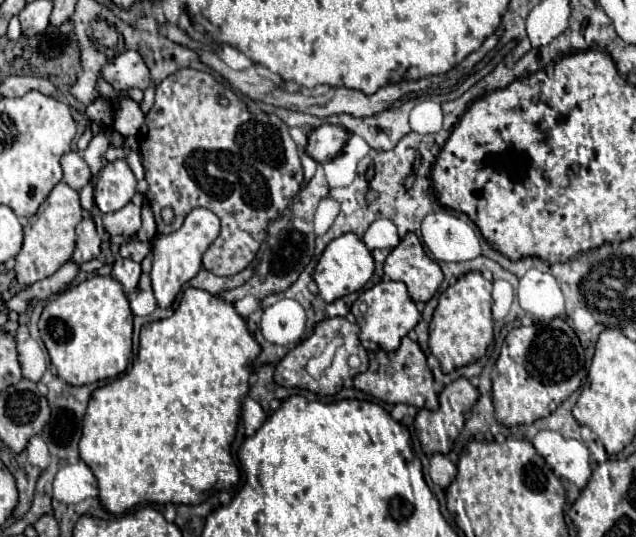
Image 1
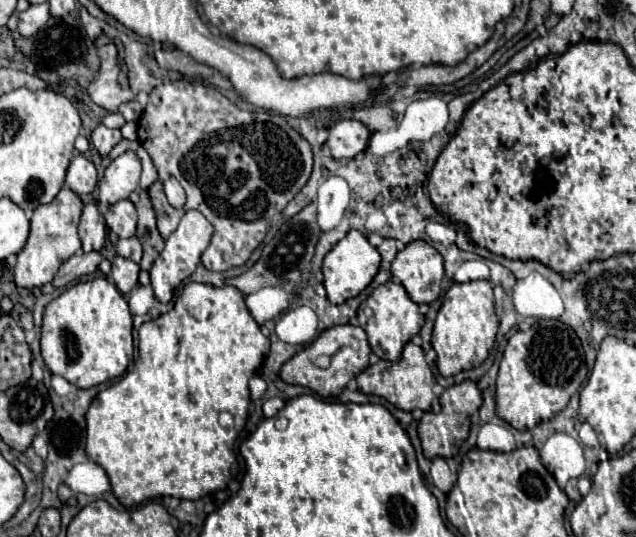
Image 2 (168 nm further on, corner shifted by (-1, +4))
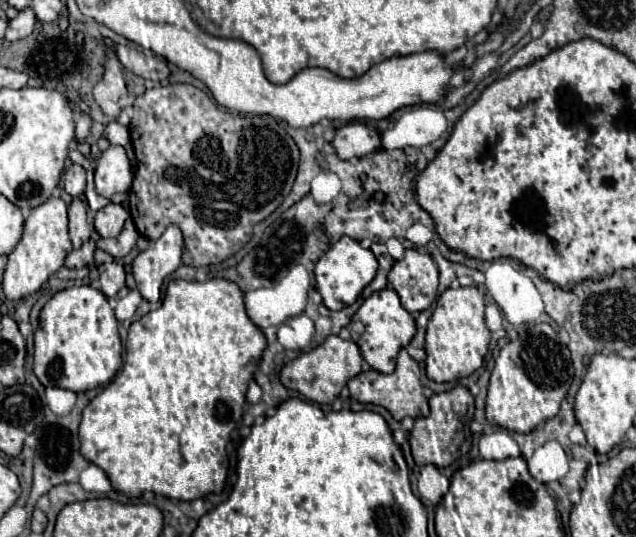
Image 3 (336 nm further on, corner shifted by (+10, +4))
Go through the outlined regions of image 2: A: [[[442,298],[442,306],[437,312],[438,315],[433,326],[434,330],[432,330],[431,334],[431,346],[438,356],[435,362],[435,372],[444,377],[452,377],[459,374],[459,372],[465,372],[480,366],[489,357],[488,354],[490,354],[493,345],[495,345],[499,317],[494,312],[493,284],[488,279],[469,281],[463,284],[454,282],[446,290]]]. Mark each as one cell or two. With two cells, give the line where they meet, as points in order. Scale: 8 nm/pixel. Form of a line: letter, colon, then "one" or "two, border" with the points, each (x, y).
A: one

